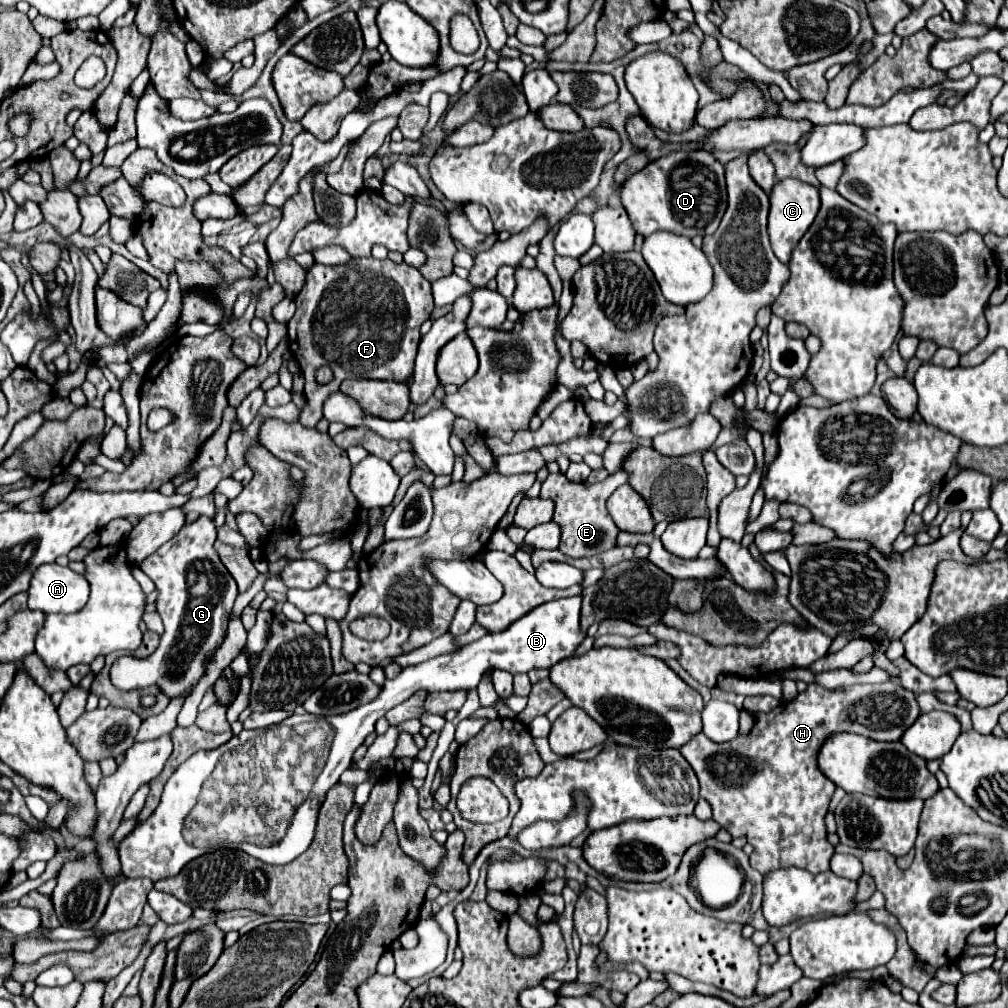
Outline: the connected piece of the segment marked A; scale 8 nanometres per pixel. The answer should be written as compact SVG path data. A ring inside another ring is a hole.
M56 562L42 564L30 582L30 608L46 614L72 614L78 612L90 598L90 582Z

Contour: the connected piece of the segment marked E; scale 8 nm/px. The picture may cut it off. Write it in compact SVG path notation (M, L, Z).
M620 470L616 474L610 474L606 480L602 482L594 482L594 484L584 484L584 482L570 482L564 474L548 474L548 478L542 484L542 498L550 498L556 502L556 510L554 510L554 522L560 526L562 530L562 538L560 538L560 552L572 558L580 558L580 556L596 556L600 552L612 550L616 548L616 540L618 540L618 526L612 522L612 516L608 516L606 510L606 500L610 498L610 494L628 482L628 472Z

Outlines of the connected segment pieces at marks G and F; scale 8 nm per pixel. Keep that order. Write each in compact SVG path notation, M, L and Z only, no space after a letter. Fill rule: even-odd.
M200 516L194 524L186 524L166 546L162 546L154 556L150 556L146 562L142 562L142 570L154 580L156 590L160 592L158 598L158 614L164 622L164 634L160 636L160 644L156 648L154 654L146 656L146 658L132 658L132 656L122 656L118 658L112 668L110 668L110 680L116 688L120 690L138 690L138 688L148 688L148 686L158 686L160 692L174 700L178 696L188 698L194 690L194 686L200 682L200 678L206 674L206 662L212 658L212 654L220 648L220 644L226 638L226 626L228 626L228 618L232 612L232 606L238 598L238 586L234 582L234 578L230 576L230 572L226 570L226 566L222 564L222 560L218 558L216 550L214 550L214 542L216 542L216 528L214 522L206 516ZM190 572L208 572L208 582L200 580L200 592L196 588L196 580L190 586L188 574ZM202 582L208 586L208 590L204 592Z
M352 258L342 266L324 266L314 264L306 274L306 284L300 294L294 298L296 314L288 322L290 350L296 356L296 362L302 368L306 386L306 406L300 412L300 424L314 428L322 418L322 402L328 394L339 390L340 382L346 378L370 378L370 380L394 380L408 382L414 374L414 356L420 340L420 326L430 318L434 308L430 282L422 280L418 268L406 262L392 262L390 258ZM328 366L334 372L334 380L328 384L320 384L314 374L318 368Z

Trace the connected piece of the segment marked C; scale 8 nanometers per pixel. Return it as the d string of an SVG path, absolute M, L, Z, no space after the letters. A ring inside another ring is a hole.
M786 178L786 180L778 180L770 192L770 214L768 214L768 234L770 234L770 242L772 242L772 250L776 254L776 258L782 264L790 262L792 250L798 246L798 242L802 240L802 236L806 234L806 230L812 226L816 214L820 208L820 198L818 198L818 188L804 184L800 180L794 178Z

